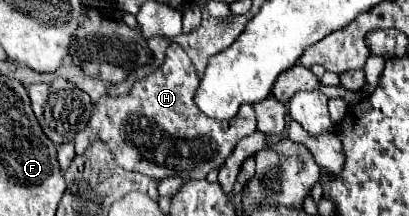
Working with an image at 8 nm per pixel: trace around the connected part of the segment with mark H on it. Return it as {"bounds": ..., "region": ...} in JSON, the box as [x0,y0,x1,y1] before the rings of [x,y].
{"bounds":[75,43,255,179],"region":[[[169,43],[165,63],[159,71],[137,81],[125,97],[103,97],[83,131],[75,137],[75,152],[81,154],[93,139],[101,137],[109,143],[117,165],[129,171],[157,177],[205,179],[209,171],[217,171],[233,153],[235,145],[255,133],[255,113],[251,105],[243,105],[235,119],[215,121],[203,115],[195,103],[193,93],[199,85],[193,63],[177,43]]]}

